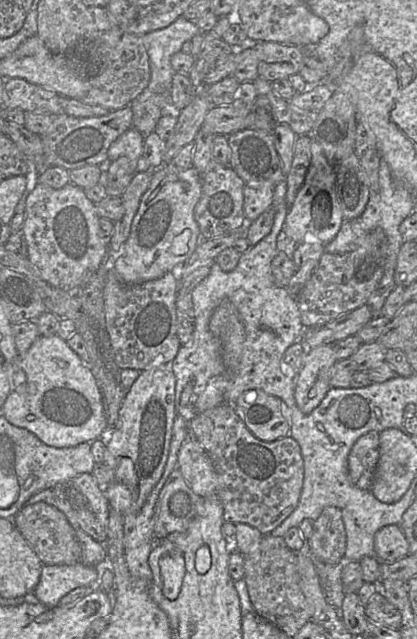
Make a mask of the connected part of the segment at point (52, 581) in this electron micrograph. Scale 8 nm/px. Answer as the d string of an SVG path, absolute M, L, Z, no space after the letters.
M75 565L42 566L39 583L33 594L46 607L56 607L61 598L70 591L84 586L97 584L101 568Z

